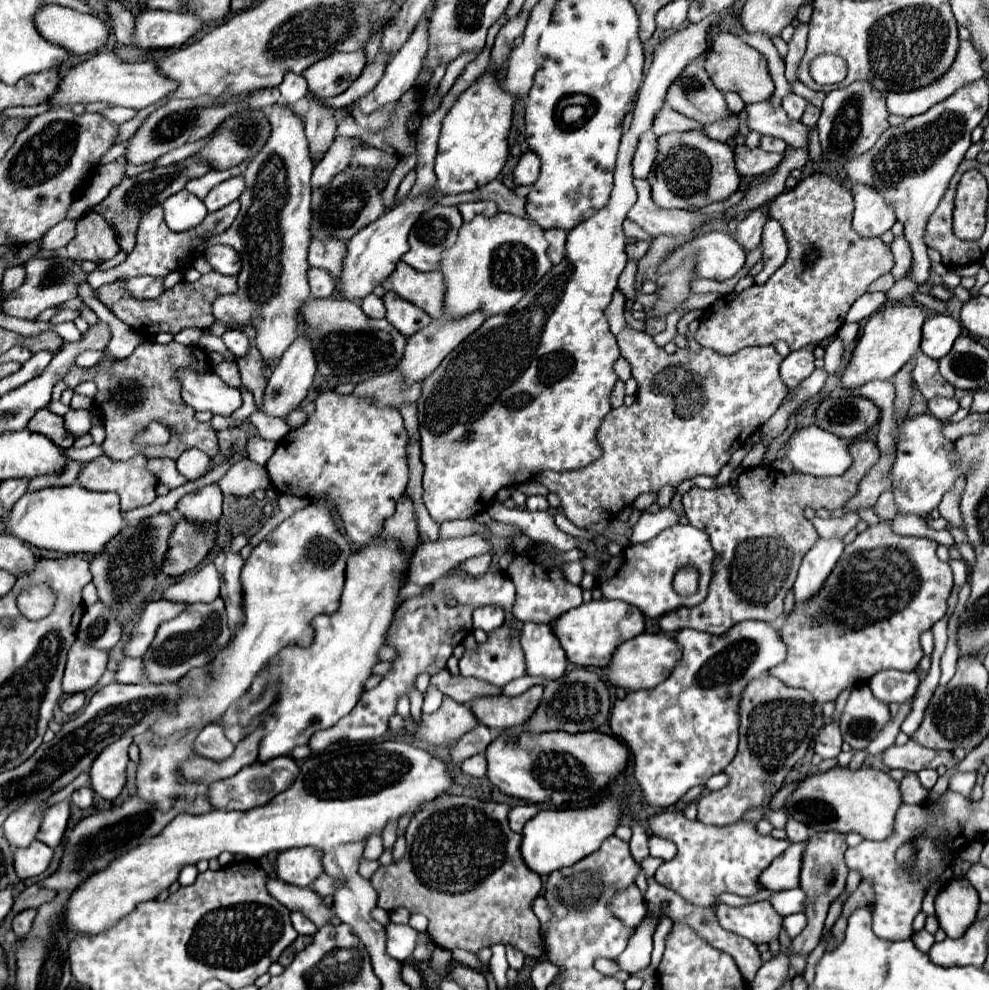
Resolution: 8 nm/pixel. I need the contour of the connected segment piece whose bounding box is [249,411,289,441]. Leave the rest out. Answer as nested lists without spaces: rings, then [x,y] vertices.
[[[255,411],[249,421],[257,427],[259,435],[263,439],[269,439],[269,441],[279,441],[287,431],[289,431],[289,425],[283,421],[283,419],[271,419],[271,417],[265,417],[261,411]]]

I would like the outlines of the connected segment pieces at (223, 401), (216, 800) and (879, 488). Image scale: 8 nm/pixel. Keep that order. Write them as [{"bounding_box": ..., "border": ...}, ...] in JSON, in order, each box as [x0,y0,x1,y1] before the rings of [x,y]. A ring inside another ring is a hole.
[{"bounding_box":[175,369,241,417],"border":[[[177,369],[175,379],[181,385],[183,401],[195,411],[211,411],[213,415],[229,417],[241,405],[241,391],[225,385],[215,373]]]},{"bounding_box":[205,757,299,811],"border":[[[275,757],[275,759],[269,759],[269,761],[265,761],[265,763],[255,761],[255,765],[249,765],[249,767],[241,769],[237,775],[229,777],[229,779],[221,779],[221,781],[211,783],[205,795],[207,795],[209,803],[213,805],[213,809],[225,809],[225,811],[237,809],[237,811],[247,811],[247,809],[265,805],[265,803],[271,801],[277,793],[281,793],[281,791],[285,791],[289,785],[293,785],[297,773],[299,773],[299,767],[297,767],[297,763],[295,763],[291,757]]]},{"bounding_box":[845,455,895,511],"border":[[[881,455],[879,463],[877,463],[877,465],[871,469],[871,473],[861,481],[859,493],[857,493],[851,501],[847,501],[847,505],[845,505],[847,511],[857,511],[857,509],[861,509],[861,507],[873,507],[875,501],[877,501],[877,497],[879,497],[885,489],[891,487],[891,481],[887,479],[887,471],[889,471],[893,459],[895,459],[895,455]]]}]

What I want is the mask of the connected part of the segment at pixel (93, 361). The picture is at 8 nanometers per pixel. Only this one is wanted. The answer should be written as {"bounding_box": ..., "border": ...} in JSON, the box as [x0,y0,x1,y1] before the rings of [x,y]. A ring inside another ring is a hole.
{"bounding_box":[75,351,102,368],"border":[[[85,351],[77,357],[75,363],[79,367],[89,368],[99,363],[99,361],[101,361],[102,358],[102,351]]]}

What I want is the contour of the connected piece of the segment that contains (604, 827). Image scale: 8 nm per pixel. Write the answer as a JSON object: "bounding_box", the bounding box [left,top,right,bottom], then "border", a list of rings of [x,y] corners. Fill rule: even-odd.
{"bounding_box":[521,795,621,875],"border":[[[605,795],[593,807],[581,809],[543,809],[525,823],[521,855],[523,861],[539,875],[549,875],[555,869],[577,863],[579,859],[595,853],[605,839],[609,839],[621,823],[621,803],[613,795]]]}

